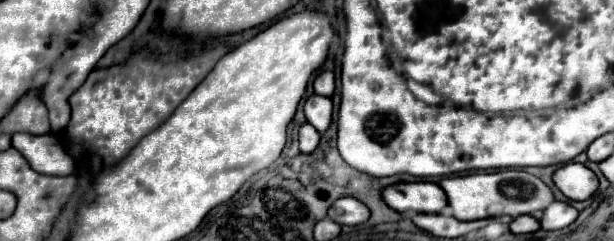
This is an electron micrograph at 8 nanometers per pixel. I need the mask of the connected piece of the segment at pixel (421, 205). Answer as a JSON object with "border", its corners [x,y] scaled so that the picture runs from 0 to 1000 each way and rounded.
{"border":[[[648,755],[622,788],[622,830],[645,880],[720,880],[726,805],[707,755]]]}

